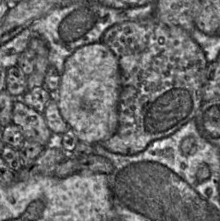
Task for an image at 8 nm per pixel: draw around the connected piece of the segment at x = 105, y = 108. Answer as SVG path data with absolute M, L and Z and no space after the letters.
M102 41L77 48L64 63L56 92L63 119L79 141L95 145L112 137L118 128L121 71L119 61Z

